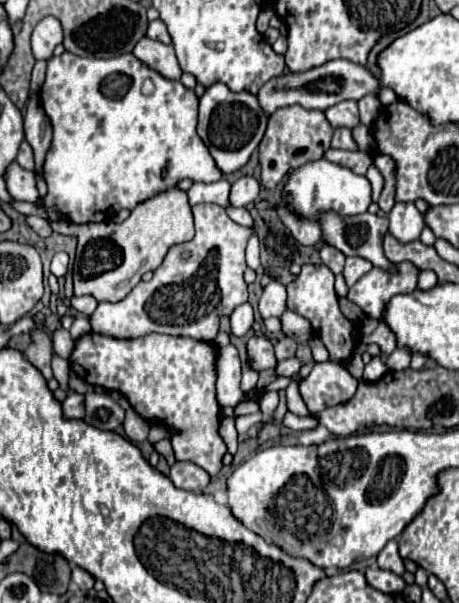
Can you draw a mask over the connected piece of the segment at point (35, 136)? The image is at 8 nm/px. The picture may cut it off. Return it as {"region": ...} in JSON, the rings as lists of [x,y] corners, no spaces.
{"region":[[[34,94],[30,98],[30,102],[26,104],[26,114],[24,114],[24,134],[26,140],[30,142],[32,150],[34,150],[34,158],[36,158],[36,170],[42,172],[42,164],[44,164],[44,156],[50,148],[50,140],[52,140],[52,126],[50,120],[46,118],[40,98],[38,94]]]}

